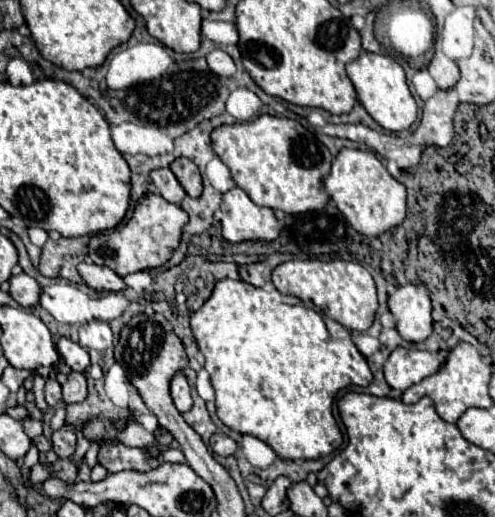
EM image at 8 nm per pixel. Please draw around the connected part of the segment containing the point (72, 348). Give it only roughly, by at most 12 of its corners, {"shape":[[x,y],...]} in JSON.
{"shape":[[68,337],[56,341],[58,353],[72,371],[84,373],[90,355]]}

